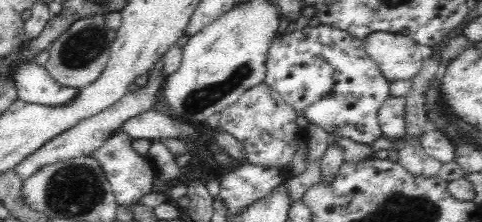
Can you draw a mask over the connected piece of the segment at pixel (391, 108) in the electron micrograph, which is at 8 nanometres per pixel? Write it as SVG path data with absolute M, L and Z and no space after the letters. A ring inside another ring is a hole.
M388 97L378 111L378 125L383 137L398 139L406 135L406 98Z

